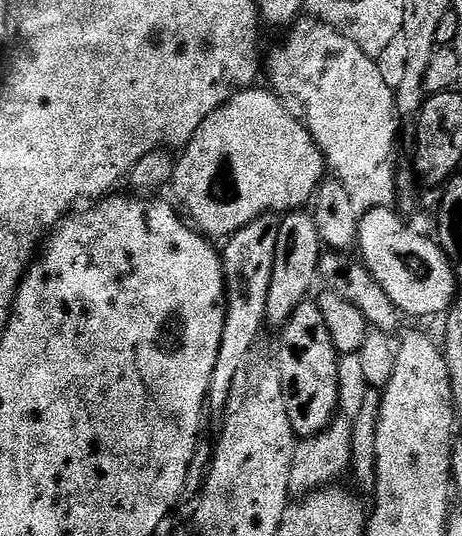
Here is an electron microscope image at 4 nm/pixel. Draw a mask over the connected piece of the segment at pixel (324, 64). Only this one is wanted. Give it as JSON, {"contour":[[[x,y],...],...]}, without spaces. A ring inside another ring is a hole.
{"contour":[[[313,16],[299,17],[285,34],[286,39],[271,48],[270,59],[264,62],[273,93],[306,125],[322,149],[327,167],[339,179],[379,173],[398,138],[400,111],[392,82],[390,86],[375,59]]]}

